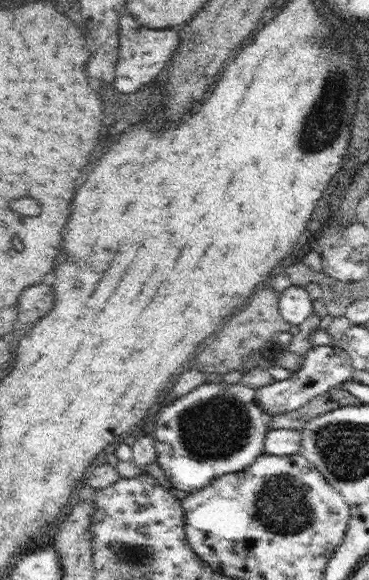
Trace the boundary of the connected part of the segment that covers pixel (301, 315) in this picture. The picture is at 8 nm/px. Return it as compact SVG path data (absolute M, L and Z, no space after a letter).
M291 284L279 294L279 311L290 325L301 325L313 312L313 301L306 289Z

